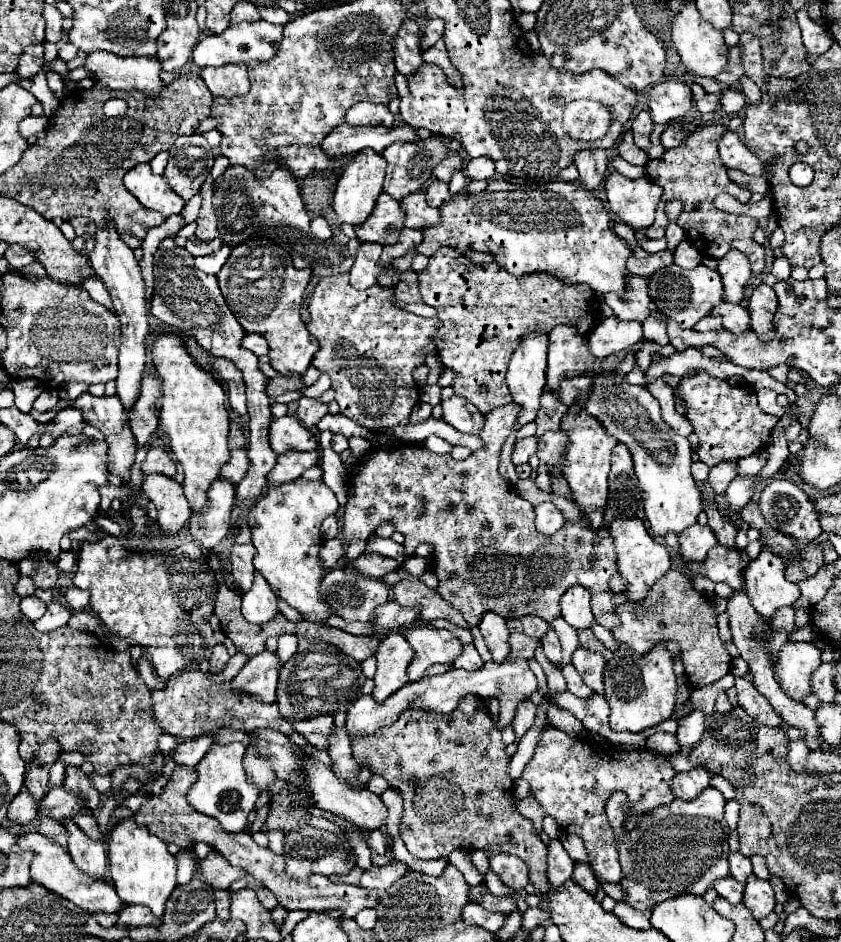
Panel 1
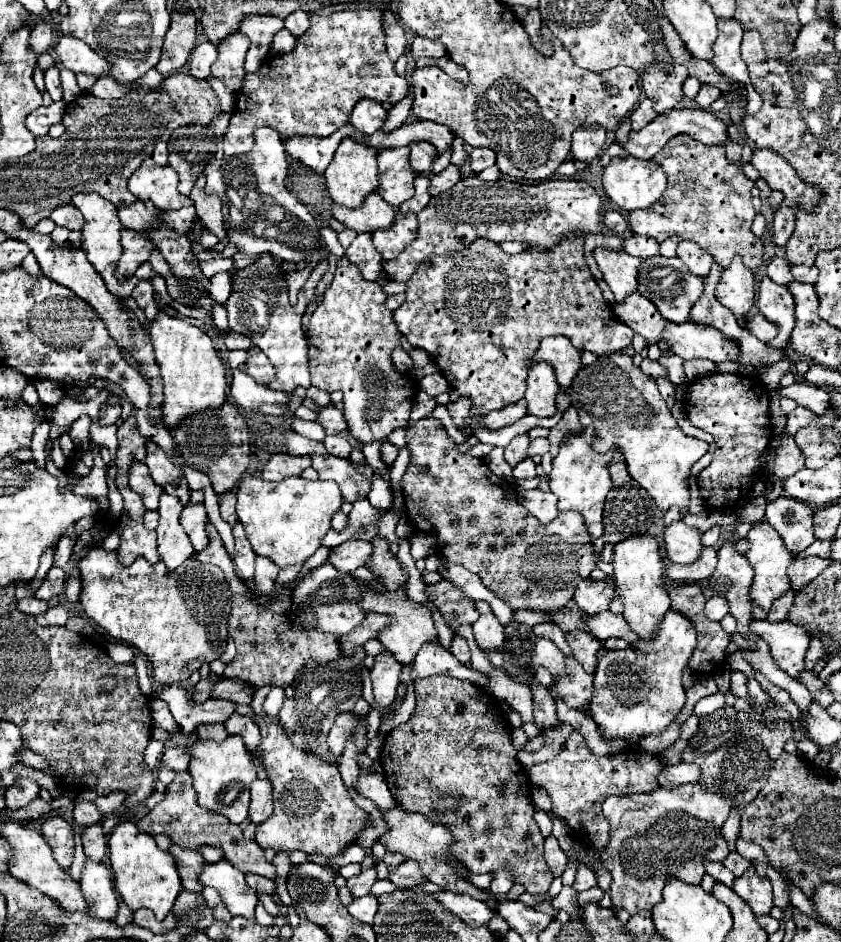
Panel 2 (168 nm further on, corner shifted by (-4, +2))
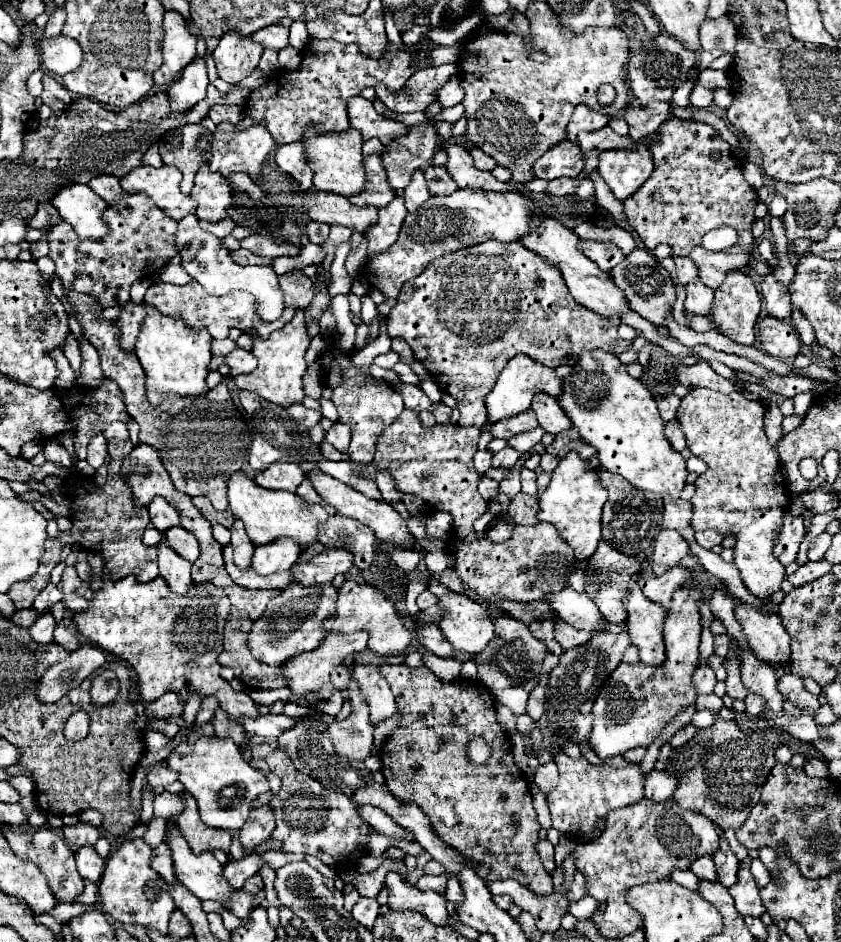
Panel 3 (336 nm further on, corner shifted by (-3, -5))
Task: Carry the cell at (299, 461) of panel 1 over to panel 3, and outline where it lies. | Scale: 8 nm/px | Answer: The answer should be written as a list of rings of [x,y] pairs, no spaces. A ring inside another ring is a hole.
[[[276,462],[276,464],[270,464],[266,470],[258,472],[254,480],[258,486],[268,490],[294,492],[304,480],[304,472],[294,462]]]

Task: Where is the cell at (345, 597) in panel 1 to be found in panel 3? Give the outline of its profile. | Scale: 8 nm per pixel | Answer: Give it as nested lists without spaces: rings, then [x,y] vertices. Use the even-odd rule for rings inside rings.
[[[292,584],[282,588],[280,596],[272,598],[262,614],[262,618],[252,626],[248,634],[248,646],[256,660],[280,666],[286,658],[302,652],[314,650],[328,634],[322,630],[322,622],[330,618],[336,610],[336,588],[332,584],[318,584],[304,588],[300,584]]]

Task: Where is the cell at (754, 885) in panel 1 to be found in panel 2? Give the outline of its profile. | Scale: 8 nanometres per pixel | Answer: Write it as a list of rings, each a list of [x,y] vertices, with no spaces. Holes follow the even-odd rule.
[[[753,865],[735,881],[733,891],[749,903],[755,915],[767,915],[773,907],[771,883],[767,877],[759,877]]]

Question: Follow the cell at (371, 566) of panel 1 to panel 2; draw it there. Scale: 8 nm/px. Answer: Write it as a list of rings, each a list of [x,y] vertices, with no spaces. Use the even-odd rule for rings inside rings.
[[[347,541],[331,549],[329,563],[333,563],[341,573],[353,573],[355,569],[367,565],[373,553],[373,545],[367,541]]]

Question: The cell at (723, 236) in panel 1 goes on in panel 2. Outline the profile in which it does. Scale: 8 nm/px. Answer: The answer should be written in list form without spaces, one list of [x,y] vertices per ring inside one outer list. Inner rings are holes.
[[[677,135],[651,161],[663,167],[667,189],[651,209],[629,213],[629,225],[635,233],[653,237],[659,243],[671,235],[695,241],[723,267],[735,255],[741,255],[749,269],[757,269],[763,263],[763,243],[751,233],[751,223],[757,215],[751,205],[751,189],[755,183],[735,163],[727,161],[721,145],[707,147],[687,135]]]

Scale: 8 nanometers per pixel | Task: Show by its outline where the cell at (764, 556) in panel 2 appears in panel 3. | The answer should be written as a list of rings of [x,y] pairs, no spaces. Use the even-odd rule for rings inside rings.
[[[690,388],[676,410],[676,420],[686,436],[686,448],[708,466],[694,482],[696,494],[690,500],[690,526],[694,530],[734,534],[734,564],[746,588],[758,598],[778,592],[784,580],[784,566],[774,558],[772,550],[776,534],[780,534],[780,518],[790,504],[778,452],[764,432],[764,412],[760,402],[746,400],[740,392],[726,396],[710,388]]]

